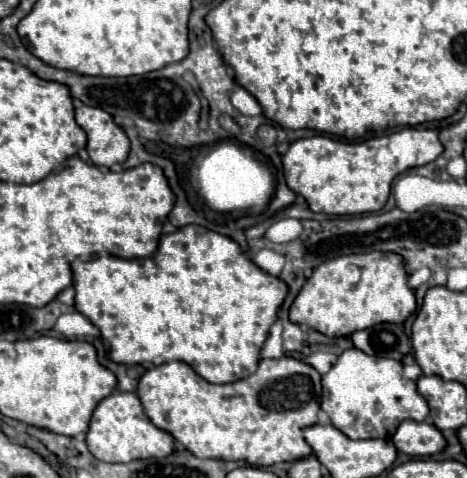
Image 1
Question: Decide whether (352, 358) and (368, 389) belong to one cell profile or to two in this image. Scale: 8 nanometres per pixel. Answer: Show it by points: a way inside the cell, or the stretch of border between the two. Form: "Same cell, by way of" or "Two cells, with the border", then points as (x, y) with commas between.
Same cell, by way of (355, 376)

